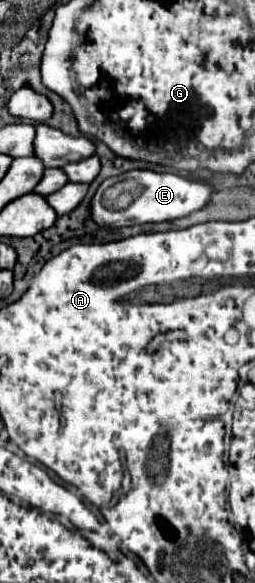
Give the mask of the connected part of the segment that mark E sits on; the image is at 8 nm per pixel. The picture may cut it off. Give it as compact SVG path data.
M137 169L137 171L129 171L125 175L121 175L121 179L133 179L141 185L141 193L139 197L121 211L107 211L101 205L101 195L103 189L97 189L97 193L91 199L91 217L95 219L95 223L99 227L111 227L111 229L119 229L119 227L131 227L131 225L145 225L145 223L161 223L161 221L173 221L179 217L185 217L197 209L201 209L209 197L213 195L211 185L201 183L201 181L187 181L181 175L175 173L155 173L149 169Z

